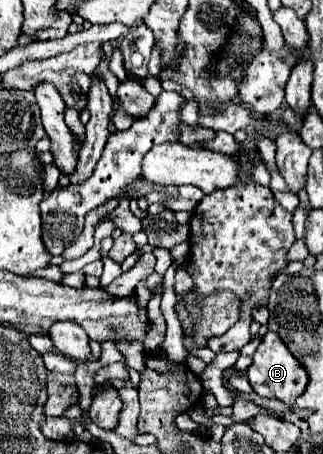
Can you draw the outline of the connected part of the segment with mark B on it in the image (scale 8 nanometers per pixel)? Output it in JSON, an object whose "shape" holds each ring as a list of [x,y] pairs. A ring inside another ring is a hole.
{"shape":[[[268,332],[258,350],[254,352],[254,358],[252,358],[252,364],[248,366],[246,370],[246,376],[250,380],[250,386],[252,390],[258,394],[258,396],[264,396],[264,398],[278,398],[286,404],[294,404],[296,398],[304,392],[306,388],[306,370],[298,364],[298,360],[290,354],[290,350],[286,348],[286,344],[282,344],[280,336],[274,334],[274,332]]]}

